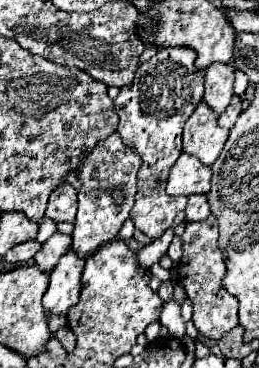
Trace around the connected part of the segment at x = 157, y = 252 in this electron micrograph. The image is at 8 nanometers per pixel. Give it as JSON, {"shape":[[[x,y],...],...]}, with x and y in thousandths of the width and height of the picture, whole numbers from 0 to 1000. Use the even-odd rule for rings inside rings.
{"shape":[[[653,617],[614,649],[598,649],[591,660],[560,666],[552,677],[537,677],[537,682],[529,682],[537,715],[544,715],[552,726],[583,726],[583,720],[614,715],[614,704],[645,688],[645,671],[653,671],[668,639],[676,639],[676,633],[668,633],[668,617]]]}

